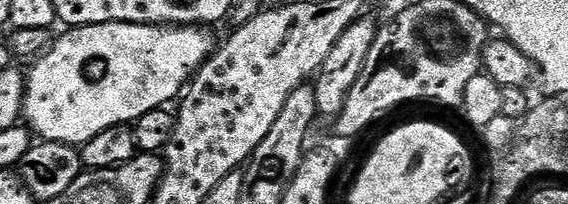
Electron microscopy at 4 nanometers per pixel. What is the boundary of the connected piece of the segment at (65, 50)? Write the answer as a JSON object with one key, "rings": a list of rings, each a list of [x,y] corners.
{"rings":[[[114,21],[71,27],[66,32],[30,70],[31,77],[29,73],[25,85],[23,111],[26,124],[36,138],[76,147],[89,143],[89,139],[101,135],[101,131],[109,127],[134,123],[149,111],[170,106],[170,101],[174,102],[184,92],[185,86],[206,63],[217,45],[217,41],[203,27],[160,27]]]}

